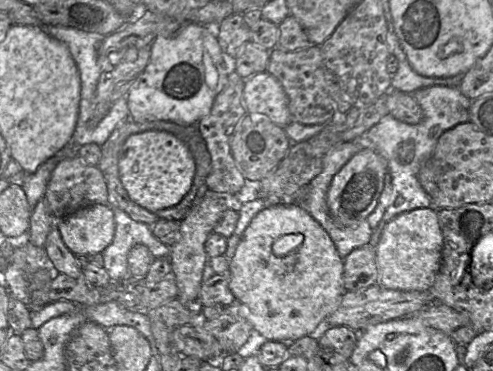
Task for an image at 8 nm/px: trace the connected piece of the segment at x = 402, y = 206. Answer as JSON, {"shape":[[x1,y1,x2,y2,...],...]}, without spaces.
{"shape":[[386,19,386,23,389,52,393,53,398,61,398,70,391,78,391,89,413,94,415,101,422,109,423,119,416,125,409,125,388,114,371,127,363,138,359,139,365,143,365,146,374,148,386,161,387,172,389,172,392,182,390,204,378,226,372,230,369,242,375,248,375,252,382,230,391,219,405,212,432,206,431,198,418,180,419,170,423,164,431,160,435,145,445,131,458,124,469,122,469,108,472,101,464,96,459,88,441,86,441,80,438,78,424,77,415,72,401,47,393,19]]}

